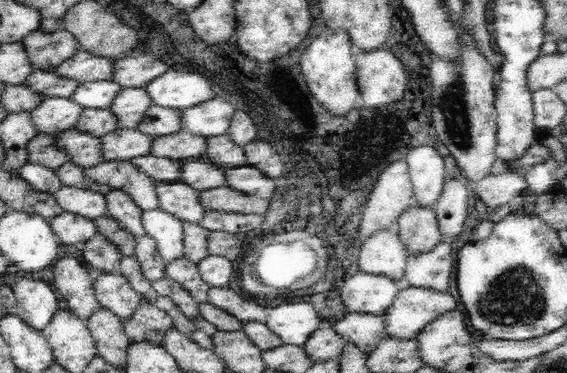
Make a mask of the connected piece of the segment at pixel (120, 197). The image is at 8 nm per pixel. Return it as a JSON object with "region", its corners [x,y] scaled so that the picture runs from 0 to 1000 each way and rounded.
{"region":[[[198,507],[183,525],[192,566],[190,582],[201,584],[203,592],[210,595],[210,603],[215,603],[217,614],[222,614],[242,638],[257,627],[250,601],[252,563],[238,550],[226,517],[217,509]]]}

